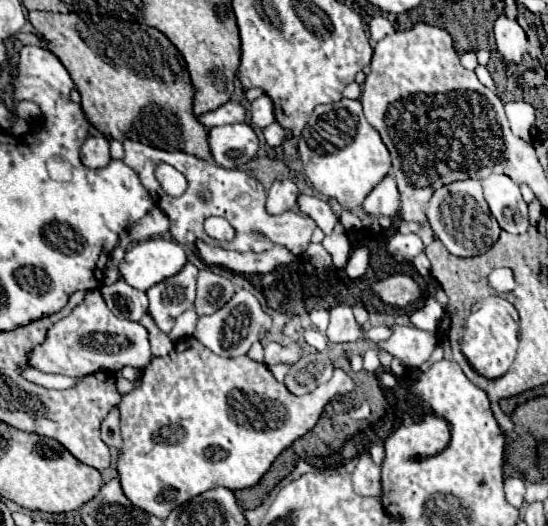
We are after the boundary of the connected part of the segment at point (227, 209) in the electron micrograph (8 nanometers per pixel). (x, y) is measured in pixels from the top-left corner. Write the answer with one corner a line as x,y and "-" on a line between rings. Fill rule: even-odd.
125,141
125,165
129,165
141,179
143,187
147,189
147,193
151,195
151,199
165,211
165,215
171,221
171,235
175,241
187,245
193,243
195,239
203,239
205,243
223,247
223,249
233,249
233,251
267,251
275,245
283,245
283,247
291,247
293,255
303,255
311,243
311,233
313,233
313,219
309,219
307,215
299,215
295,211
287,211
281,215
269,215
265,211
265,189
263,185
251,177
245,171
239,169
223,169
215,163
209,163
205,159
199,159
195,155
183,153
183,151
163,151
157,147
147,147
141,145
137,141
-
159,163
169,163
171,167
175,167
179,173
185,175
189,187
185,191
183,197
171,197
167,195
157,177
155,177
155,169
-
211,215
223,217
231,223
231,227
235,229
235,239
233,241
217,241
213,237
209,237
203,229
203,221

